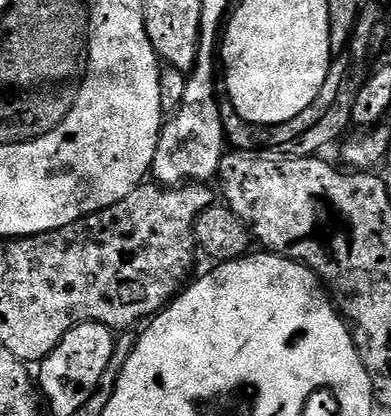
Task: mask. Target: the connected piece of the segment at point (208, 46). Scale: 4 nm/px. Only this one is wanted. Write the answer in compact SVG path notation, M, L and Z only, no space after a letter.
M201 41L200 50L196 56L196 65L191 73L187 74L180 94L180 106L176 113L171 114L161 124L158 147L154 151L150 177L156 183L212 183L217 180L220 164L226 152L226 138L224 124L220 114L221 98L216 97L218 89L218 61L212 58L212 52L218 49L217 42Z

